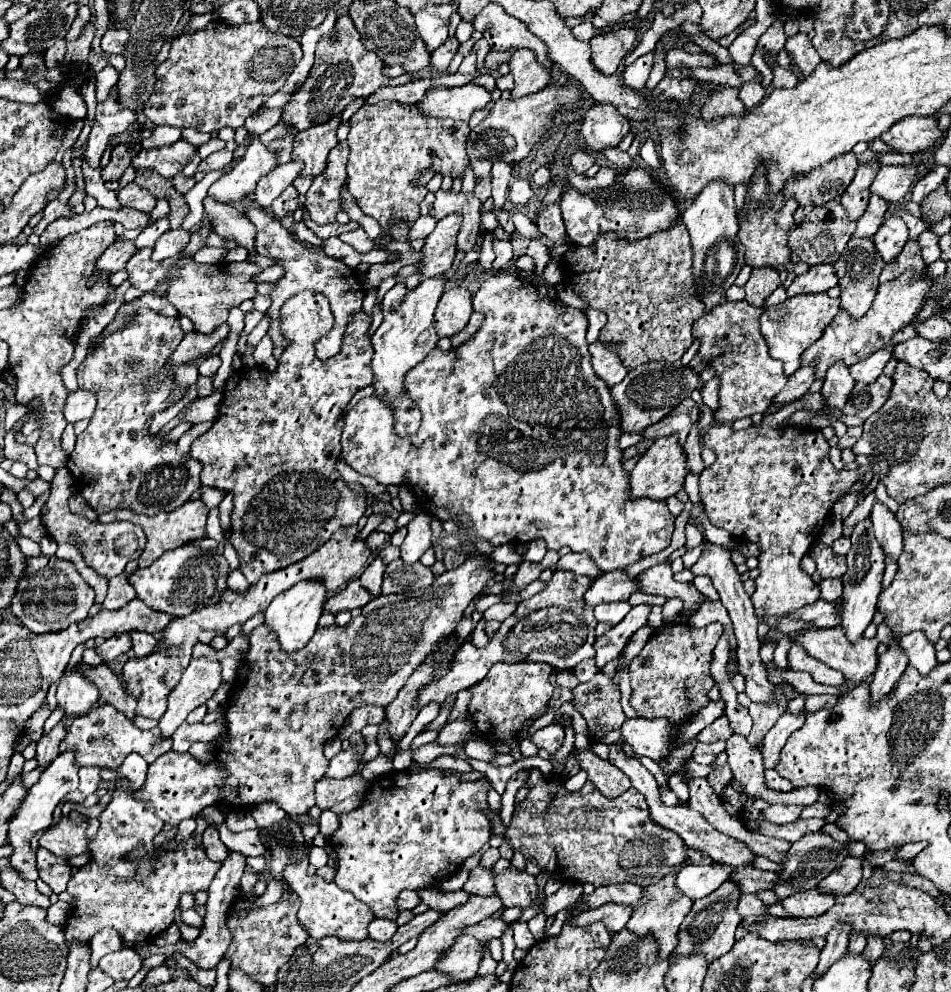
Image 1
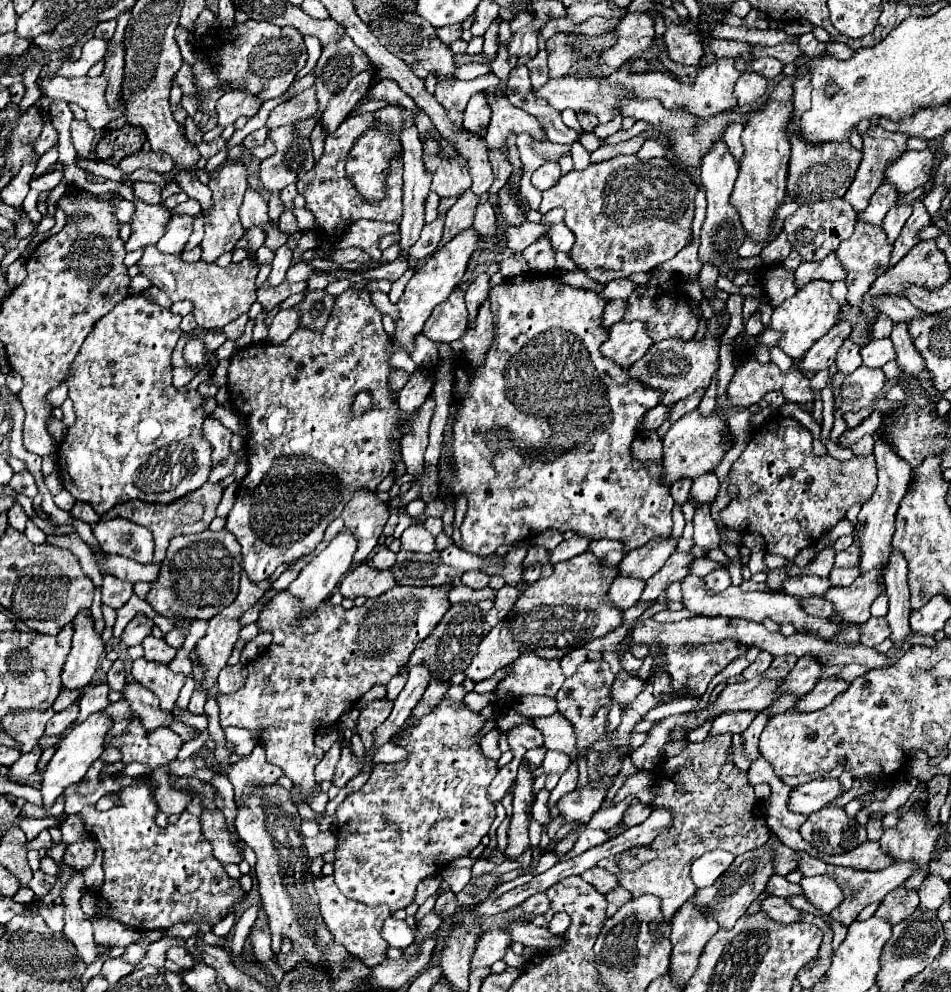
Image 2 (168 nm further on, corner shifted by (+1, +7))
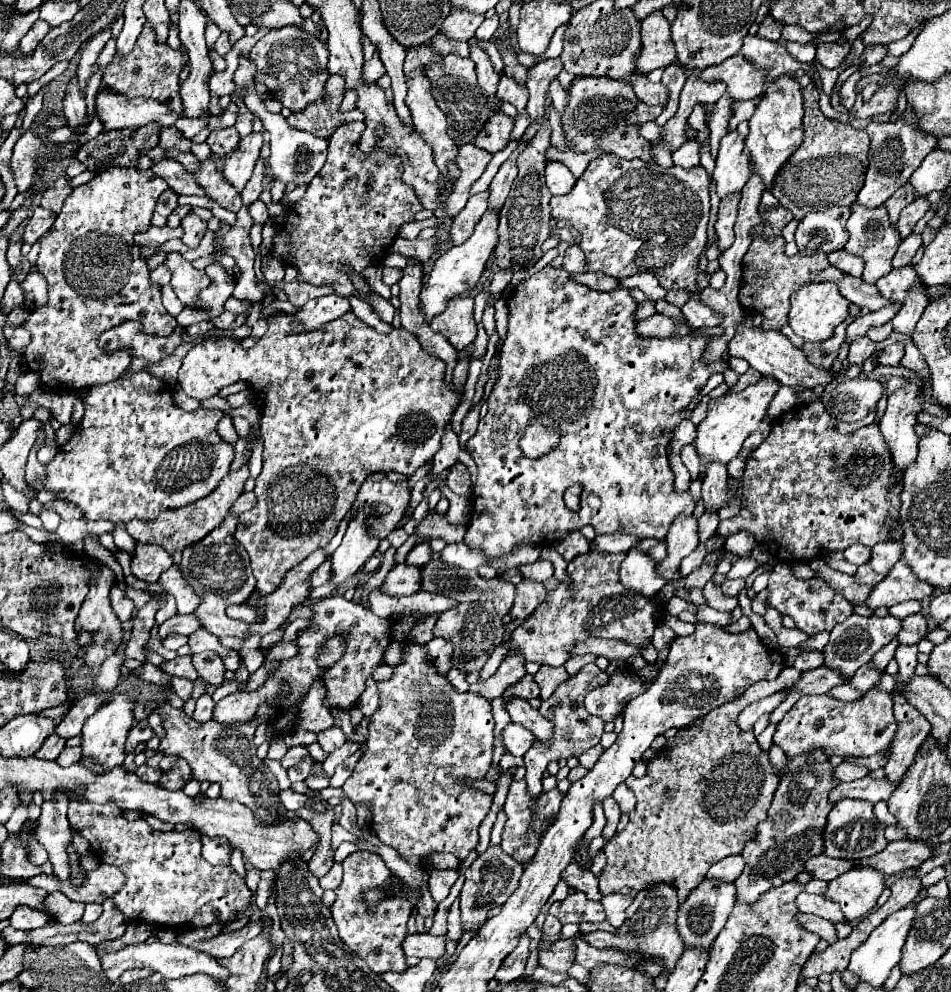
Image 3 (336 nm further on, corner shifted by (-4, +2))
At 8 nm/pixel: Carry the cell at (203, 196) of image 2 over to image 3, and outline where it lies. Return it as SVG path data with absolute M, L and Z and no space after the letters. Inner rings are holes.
M172 159L154 161L152 171L158 173L178 195L206 195L204 189L194 181L194 175L190 175L180 163Z

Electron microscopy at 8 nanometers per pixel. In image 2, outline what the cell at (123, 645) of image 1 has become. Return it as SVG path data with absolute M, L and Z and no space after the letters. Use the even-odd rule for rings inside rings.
M137 614L127 626L125 626L125 630L123 630L123 634L121 634L121 642L125 644L125 646L137 646L137 644L141 644L143 642L143 638L147 636L147 634L151 634L151 626L153 626L155 622L151 620L151 618L147 618L145 614Z

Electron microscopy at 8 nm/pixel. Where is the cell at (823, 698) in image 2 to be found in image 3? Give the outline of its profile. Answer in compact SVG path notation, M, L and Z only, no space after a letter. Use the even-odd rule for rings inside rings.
M866 663L866 665L862 665L862 667L856 671L856 675L852 677L850 685L852 685L854 689L858 689L858 691L878 689L878 683L880 683L882 673L884 673L884 671L876 669L874 663Z

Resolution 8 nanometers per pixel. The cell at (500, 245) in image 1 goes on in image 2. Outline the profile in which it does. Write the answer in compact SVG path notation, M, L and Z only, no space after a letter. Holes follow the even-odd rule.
M489 202L477 206L477 214L475 214L473 228L475 228L483 238L499 240L499 232L497 232L497 216L495 216L495 210L493 210L493 206L491 206Z

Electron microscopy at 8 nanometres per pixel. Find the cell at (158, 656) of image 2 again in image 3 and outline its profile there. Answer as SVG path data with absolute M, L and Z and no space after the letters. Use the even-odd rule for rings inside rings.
M184 655L184 657L176 657L172 661L166 661L162 665L162 669L168 673L168 675L178 675L178 677L186 677L190 681L196 681L198 679L198 673L190 661L190 655Z

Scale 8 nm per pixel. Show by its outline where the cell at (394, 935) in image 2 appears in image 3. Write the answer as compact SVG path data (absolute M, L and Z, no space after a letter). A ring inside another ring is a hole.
M416 933L416 935L406 935L404 943L404 953L408 957L428 957L432 961L442 959L442 955L446 953L446 937L434 937L430 933Z

